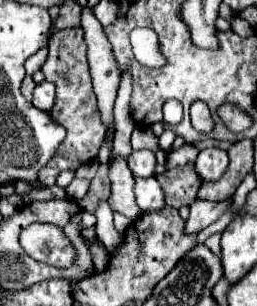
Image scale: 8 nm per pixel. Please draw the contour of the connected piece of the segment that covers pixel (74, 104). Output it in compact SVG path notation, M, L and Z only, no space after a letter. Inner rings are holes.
M73 27L73 29L57 31L49 39L47 49L49 49L49 55L47 55L47 61L43 63L41 71L43 71L47 81L57 85L57 99L55 99L55 105L51 109L51 117L57 123L65 125L65 129L67 129L67 137L59 145L57 155L39 173L39 183L53 185L57 175L63 169L77 169L83 163L89 163L97 157L97 151L99 151L101 141L107 133L107 127L101 121L101 115L97 109L97 99L95 99L95 93L91 87L91 75L89 75L89 63L87 63L87 45L83 39L83 29Z

